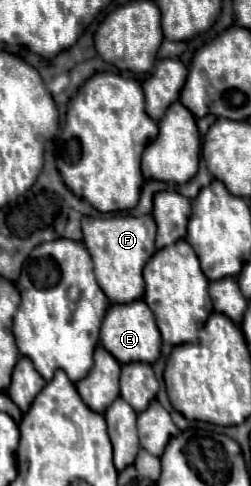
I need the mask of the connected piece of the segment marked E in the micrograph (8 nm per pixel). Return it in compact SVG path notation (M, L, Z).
M135 300L131 304L111 304L101 328L101 344L111 352L121 364L127 362L147 362L153 364L161 352L161 336L155 324L153 312L143 304L143 300Z

